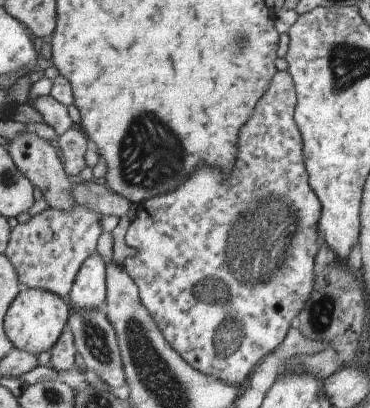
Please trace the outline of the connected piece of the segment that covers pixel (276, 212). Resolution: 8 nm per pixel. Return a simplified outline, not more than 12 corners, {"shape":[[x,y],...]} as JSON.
{"shape":[[276,72],[137,204],[120,267],[187,365],[241,385],[311,293],[321,205]]}

